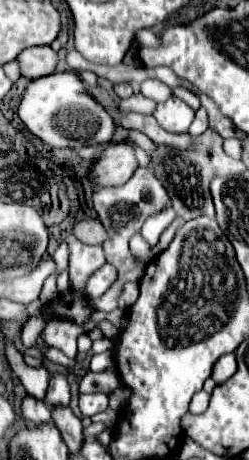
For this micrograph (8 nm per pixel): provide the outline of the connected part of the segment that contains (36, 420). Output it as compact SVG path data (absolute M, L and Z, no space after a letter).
M27 396L23 400L23 416L33 426L41 426L41 424L49 424L51 422L51 410L45 406L45 402L35 400L31 396Z

